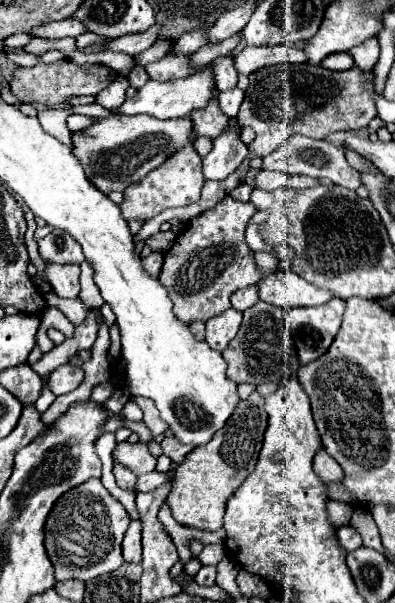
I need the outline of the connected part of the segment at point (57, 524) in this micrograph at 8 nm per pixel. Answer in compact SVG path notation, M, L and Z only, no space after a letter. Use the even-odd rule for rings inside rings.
M100 478L80 484L62 494L50 510L44 526L44 546L50 562L54 564L56 582L82 580L88 582L96 576L112 572L124 564L122 538L130 524L124 506L104 488Z

